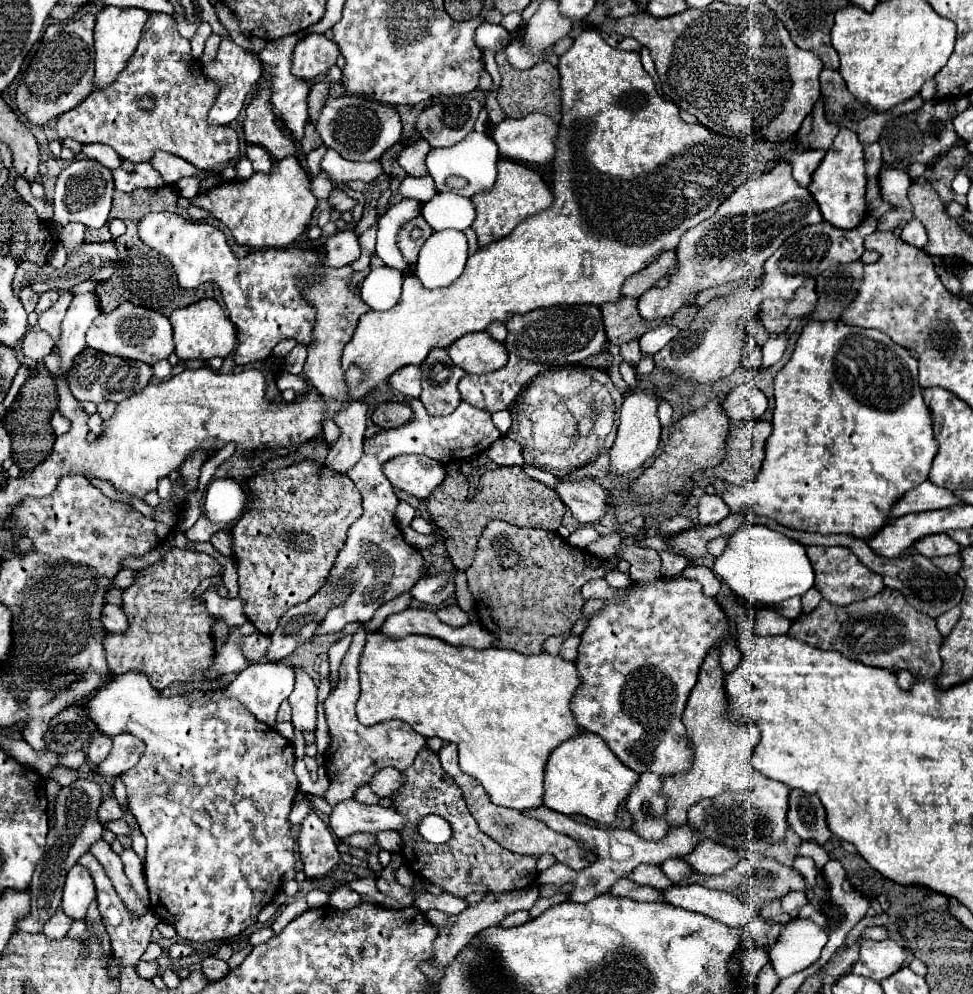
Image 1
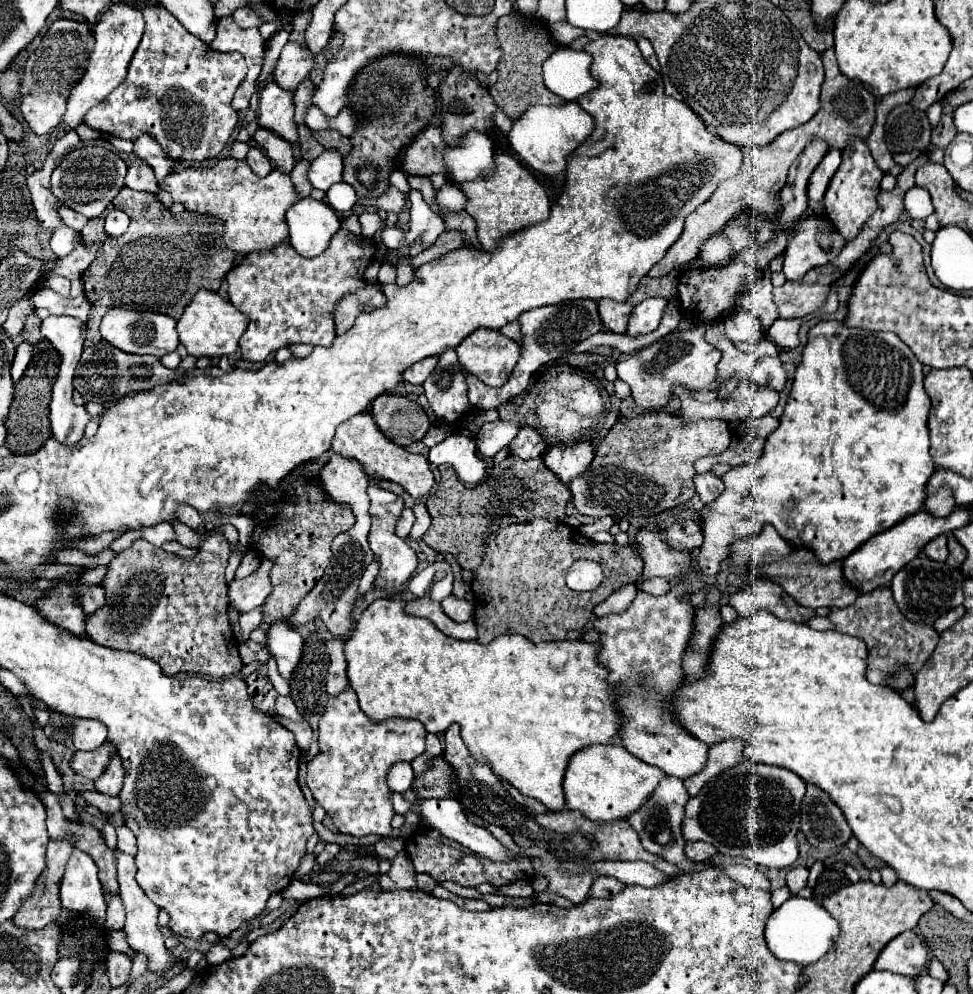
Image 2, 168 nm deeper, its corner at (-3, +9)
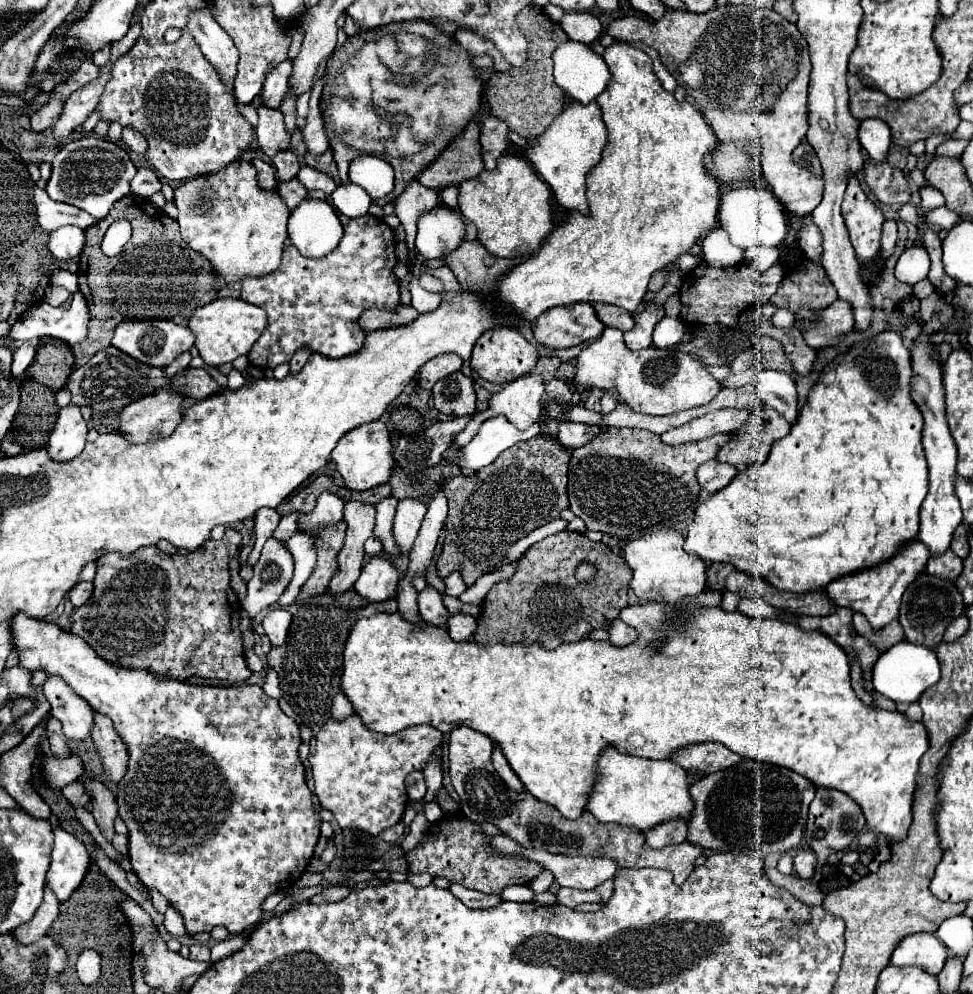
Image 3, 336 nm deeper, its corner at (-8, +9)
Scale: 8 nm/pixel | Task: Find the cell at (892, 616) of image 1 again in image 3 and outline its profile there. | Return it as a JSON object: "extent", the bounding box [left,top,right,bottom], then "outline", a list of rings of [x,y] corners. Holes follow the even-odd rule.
{"extent":[853,613,907,653],"outline":[[[853,613],[853,625],[855,625],[855,629],[859,631],[859,635],[863,635],[869,643],[873,643],[873,645],[879,649],[879,653],[887,651],[887,649],[893,647],[895,643],[907,641],[907,639],[905,639],[905,633],[903,633],[903,627],[901,627],[901,623],[899,623],[897,619],[893,619],[891,623],[887,623],[887,625],[881,627],[881,629],[873,629],[871,623],[867,623],[865,615]]]}

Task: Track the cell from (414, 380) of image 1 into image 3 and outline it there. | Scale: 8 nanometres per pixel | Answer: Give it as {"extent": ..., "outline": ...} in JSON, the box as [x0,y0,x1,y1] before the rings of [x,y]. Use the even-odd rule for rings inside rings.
{"extent":[417,353,463,389],"outline":[[[445,353],[445,355],[437,355],[433,359],[429,359],[417,373],[417,385],[421,389],[431,389],[439,379],[451,375],[453,371],[461,369],[463,359],[459,359],[459,355],[455,353]]]}

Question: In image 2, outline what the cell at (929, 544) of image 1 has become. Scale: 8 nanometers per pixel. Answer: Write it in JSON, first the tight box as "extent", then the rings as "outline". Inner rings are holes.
{"extent":[924,535,948,563],"outline":[[[940,535],[938,539],[932,539],[926,547],[924,547],[924,553],[928,555],[928,559],[934,559],[934,561],[940,561],[944,563],[948,559],[948,547],[946,547],[946,535]]]}

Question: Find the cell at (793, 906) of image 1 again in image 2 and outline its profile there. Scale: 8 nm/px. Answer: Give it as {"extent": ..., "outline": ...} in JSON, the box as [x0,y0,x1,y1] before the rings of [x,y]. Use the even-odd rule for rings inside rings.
{"extent":[786,865,808,893],"outline":[[[798,865],[786,873],[786,885],[790,887],[792,893],[798,893],[802,887],[806,887],[806,881],[808,881],[808,869],[802,865]]]}

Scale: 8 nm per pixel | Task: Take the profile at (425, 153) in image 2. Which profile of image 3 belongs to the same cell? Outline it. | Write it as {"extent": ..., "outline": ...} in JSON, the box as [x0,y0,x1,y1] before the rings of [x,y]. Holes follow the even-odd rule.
{"extent":[417,121,483,189],"outline":[[[471,121],[431,163],[423,169],[417,181],[429,189],[441,189],[447,185],[459,185],[483,171],[481,147],[477,143],[479,121]]]}

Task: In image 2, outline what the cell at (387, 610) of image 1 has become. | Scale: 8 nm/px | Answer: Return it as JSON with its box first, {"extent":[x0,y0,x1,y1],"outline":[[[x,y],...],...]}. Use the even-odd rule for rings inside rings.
{"extent":[326,639,348,695],"outline":[[[330,639],[330,641],[326,641],[326,647],[330,651],[330,667],[328,667],[326,691],[328,691],[328,695],[338,695],[348,687],[344,639]]]}

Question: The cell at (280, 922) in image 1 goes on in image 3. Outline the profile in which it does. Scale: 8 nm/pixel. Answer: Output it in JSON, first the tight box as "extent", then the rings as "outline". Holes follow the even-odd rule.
{"extent":[210,936,247,963],"outline":[[[234,936],[233,938],[216,942],[210,949],[210,961],[216,963],[217,961],[242,949],[246,943],[247,938],[243,936]]]}

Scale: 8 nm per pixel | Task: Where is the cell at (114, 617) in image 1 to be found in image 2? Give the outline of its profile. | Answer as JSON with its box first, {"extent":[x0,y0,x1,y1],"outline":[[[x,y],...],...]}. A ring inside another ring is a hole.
{"extent":[78,587,104,613],"outline":[[[86,587],[80,591],[80,599],[78,599],[78,605],[84,607],[84,611],[94,613],[96,609],[100,609],[104,605],[104,589],[102,587]]]}

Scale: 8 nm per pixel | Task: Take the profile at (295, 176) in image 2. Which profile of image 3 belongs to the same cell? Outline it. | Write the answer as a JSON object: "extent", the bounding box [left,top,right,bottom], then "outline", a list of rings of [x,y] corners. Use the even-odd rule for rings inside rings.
{"extent":[277,179,307,209],"outline":[[[289,179],[287,183],[279,183],[277,191],[289,209],[295,209],[303,197],[307,197],[307,189],[299,183],[299,179]]]}

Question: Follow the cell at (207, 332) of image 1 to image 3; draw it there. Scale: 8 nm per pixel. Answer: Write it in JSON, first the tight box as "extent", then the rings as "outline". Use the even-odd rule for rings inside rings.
{"extent":[189,299,267,367],"outline":[[[215,299],[203,307],[197,307],[197,311],[193,311],[189,319],[189,329],[195,335],[195,347],[201,359],[211,367],[231,363],[235,357],[247,355],[253,343],[263,333],[265,325],[267,325],[265,311],[243,299]]]}

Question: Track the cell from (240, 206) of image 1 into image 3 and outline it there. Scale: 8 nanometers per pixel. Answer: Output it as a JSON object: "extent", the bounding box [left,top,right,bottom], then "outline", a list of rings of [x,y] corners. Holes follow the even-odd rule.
{"extent":[175,159,291,285],"outline":[[[235,159],[217,173],[181,183],[175,189],[175,205],[179,209],[177,221],[181,225],[181,237],[191,245],[191,249],[207,257],[211,265],[215,265],[215,271],[219,271],[219,275],[225,277],[229,285],[237,283],[245,275],[267,275],[279,267],[281,253],[287,243],[287,219],[291,209],[277,195],[277,189],[267,191],[259,187],[253,163],[245,159]]]}

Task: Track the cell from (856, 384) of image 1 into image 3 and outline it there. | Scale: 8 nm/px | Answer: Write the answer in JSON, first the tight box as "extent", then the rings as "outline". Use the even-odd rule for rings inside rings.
{"extent":[685,331,929,593],"outline":[[[895,331],[879,333],[863,343],[855,343],[847,353],[837,355],[829,365],[833,369],[835,379],[831,383],[817,381],[813,383],[807,401],[803,409],[799,411],[789,435],[773,443],[769,457],[759,465],[749,465],[745,471],[737,473],[735,479],[723,489],[711,495],[705,503],[701,503],[695,509],[695,519],[689,525],[689,533],[685,539],[687,553],[707,561],[707,563],[731,563],[739,571],[747,571],[759,579],[767,579],[773,587],[793,593],[813,591],[829,581],[837,579],[839,575],[859,571],[861,567],[871,567],[877,561],[883,561],[885,557],[891,557],[895,549],[911,539],[917,537],[919,531],[919,509],[921,503],[929,491],[929,469],[925,459],[925,449],[921,443],[921,431],[923,431],[923,413],[919,407],[915,407],[915,401],[911,397],[911,377],[913,377],[913,365],[911,365],[911,353],[903,347],[899,335]]]}

